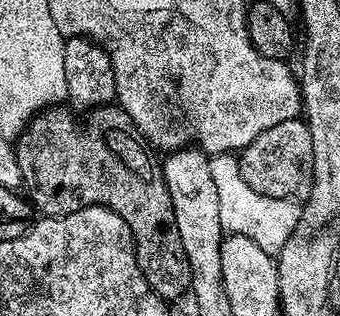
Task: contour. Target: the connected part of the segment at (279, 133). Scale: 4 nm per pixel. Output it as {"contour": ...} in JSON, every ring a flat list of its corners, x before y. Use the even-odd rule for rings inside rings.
{"contour":[[300,117,287,119,274,125,274,129,266,129,266,133,258,133,258,137,239,152,238,166,246,185,266,197,307,197,314,177,314,141,310,141,307,122]]}

